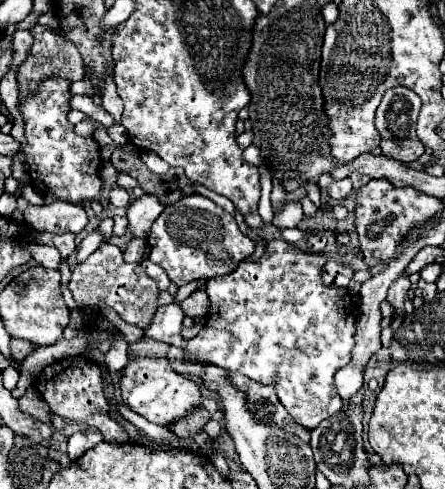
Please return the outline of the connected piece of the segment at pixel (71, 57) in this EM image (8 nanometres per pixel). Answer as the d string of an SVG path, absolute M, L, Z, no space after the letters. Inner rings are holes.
M37 24L31 32L35 36L35 44L33 44L27 60L19 66L19 72L17 72L19 98L25 98L27 94L33 94L37 90L35 82L39 82L43 78L49 78L49 76L63 76L63 78L69 78L73 82L83 78L83 74L85 74L83 58L81 58L77 46L73 46L73 42L69 42L67 38L63 38L57 30L53 30L49 26L41 26L41 24Z

